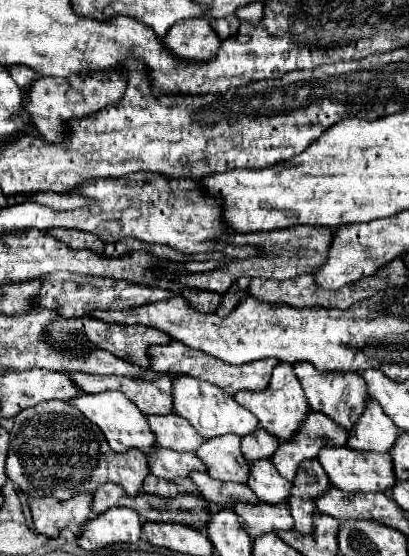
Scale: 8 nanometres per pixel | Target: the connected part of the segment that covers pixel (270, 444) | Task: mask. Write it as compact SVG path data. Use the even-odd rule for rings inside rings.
M258 427L252 435L242 437L242 453L250 463L262 461L262 459L272 459L278 445L280 445L280 441L274 439L274 435L270 435L262 427Z

